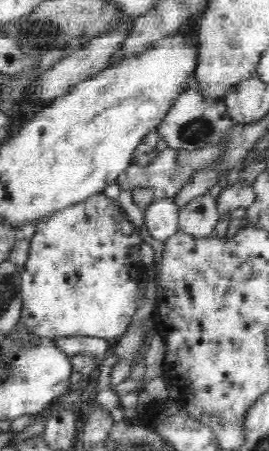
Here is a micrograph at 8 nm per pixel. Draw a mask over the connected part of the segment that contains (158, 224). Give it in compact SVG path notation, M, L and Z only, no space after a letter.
M161 196L144 209L145 224L154 240L165 242L179 230L178 213L176 202Z

